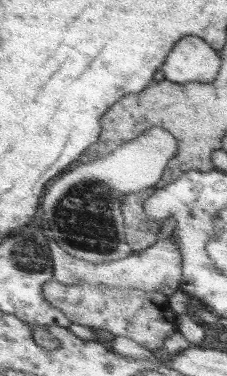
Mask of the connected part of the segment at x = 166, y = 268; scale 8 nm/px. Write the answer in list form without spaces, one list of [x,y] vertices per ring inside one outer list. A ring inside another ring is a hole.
[[[49,229],[45,231],[52,248],[52,256],[55,266],[53,279],[61,285],[77,285],[78,283],[89,283],[91,285],[106,285],[126,289],[135,287],[144,291],[155,291],[163,289],[164,294],[170,297],[180,287],[182,279],[182,254],[176,238],[158,239],[155,244],[140,252],[132,252],[127,257],[107,263],[89,263],[69,255],[61,249],[54,241]]]

